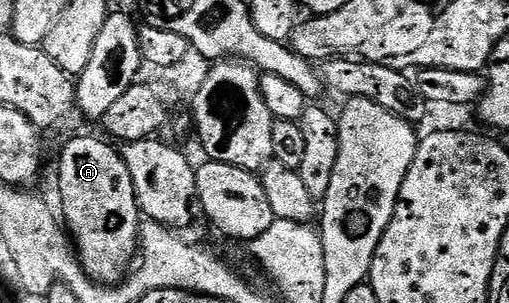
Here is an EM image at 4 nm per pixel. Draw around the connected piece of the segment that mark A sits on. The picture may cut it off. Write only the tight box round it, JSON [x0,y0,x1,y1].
[59,136,141,286]

